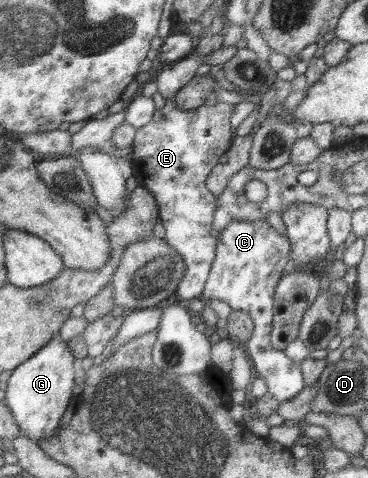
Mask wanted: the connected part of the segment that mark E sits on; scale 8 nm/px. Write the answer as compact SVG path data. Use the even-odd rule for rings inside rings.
M235 45L213 50L201 56L194 50L187 58L175 63L167 63L156 78L158 91L165 98L165 106L159 108L149 124L139 128L133 148L129 151L131 162L134 162L136 174L134 183L143 184L155 194L161 210L161 220L165 223L166 240L181 254L186 262L187 273L179 284L176 298L181 300L201 299L204 295L211 266L217 248L217 232L211 230L215 209L218 208L217 196L211 194L207 182L211 170L219 162L219 154L229 147L231 126L229 116L233 112L233 104L229 104L229 112L221 112L221 116L211 116L211 106L200 106L193 110L183 110L177 106L177 93L187 87L196 76L201 64L223 64L236 52Z

